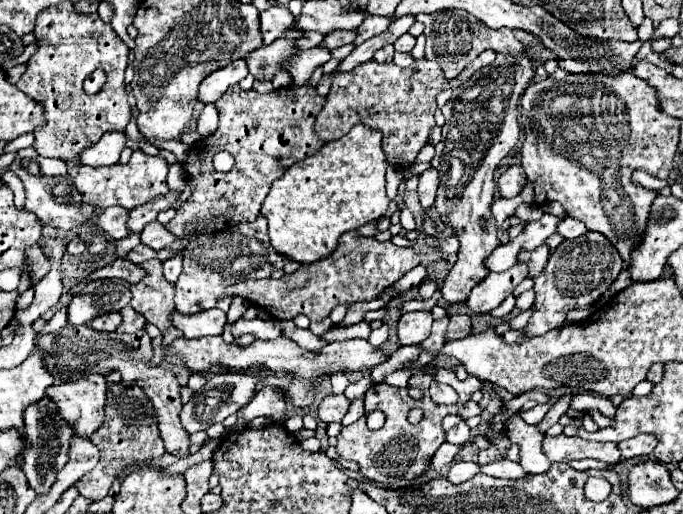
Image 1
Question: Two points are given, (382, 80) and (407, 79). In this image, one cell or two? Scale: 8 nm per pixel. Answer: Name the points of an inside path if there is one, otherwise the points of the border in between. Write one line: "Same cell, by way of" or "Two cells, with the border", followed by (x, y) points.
Same cell, by way of (395, 76)

